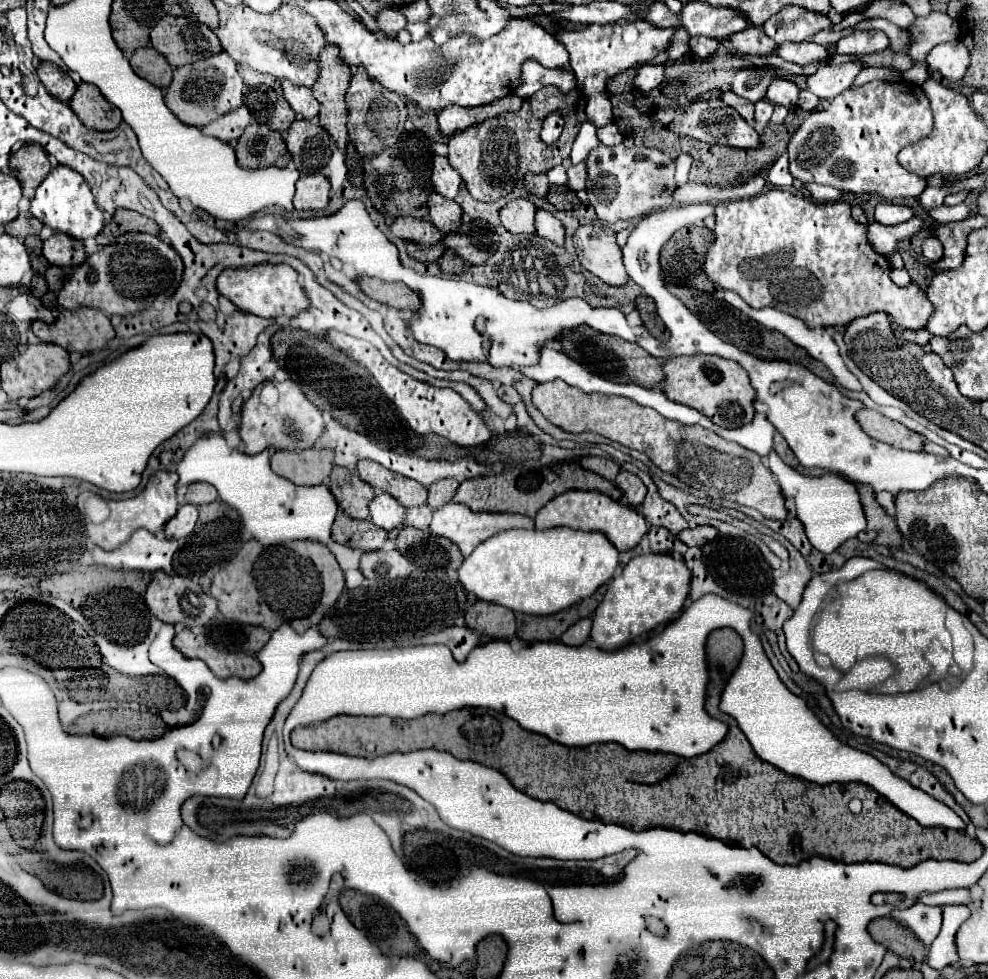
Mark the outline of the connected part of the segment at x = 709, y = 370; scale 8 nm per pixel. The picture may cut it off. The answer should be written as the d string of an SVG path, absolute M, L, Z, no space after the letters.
M712 355L674 357L668 359L664 371L666 371L666 379L662 387L670 401L700 411L702 415L706 415L708 419L712 419L716 425L724 429L736 429L752 421L754 417L752 403L756 391L750 387L750 381L746 379L746 373L742 371L742 367L738 367L738 363Z

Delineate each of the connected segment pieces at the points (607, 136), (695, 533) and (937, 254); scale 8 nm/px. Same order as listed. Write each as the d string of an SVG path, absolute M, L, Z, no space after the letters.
M610 123L610 125L602 127L602 129L598 129L598 137L600 137L600 141L606 143L608 147L618 145L618 143L624 139L624 135L620 133L620 129L618 129L614 123Z
M702 525L702 527L690 527L686 531L680 531L676 537L686 543L686 545L696 545L696 547L702 547L706 541L714 539L718 535L718 531L710 525Z
M928 237L928 239L924 241L924 245L922 245L922 255L924 255L928 261L932 261L932 263L940 261L940 257L942 257L942 245L940 245L940 241L934 239L934 237Z

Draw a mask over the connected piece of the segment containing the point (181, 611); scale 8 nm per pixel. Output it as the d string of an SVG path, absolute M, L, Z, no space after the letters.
M156 571L152 583L148 585L146 605L148 605L150 613L152 613L154 617L158 617L160 621L172 623L172 625L182 623L182 625L186 625L186 627L204 627L204 625L208 625L208 623L216 617L216 613L218 613L216 599L212 599L212 595L204 593L198 583L194 583L194 581L188 579L188 577L170 577L170 575L162 573L162 571Z

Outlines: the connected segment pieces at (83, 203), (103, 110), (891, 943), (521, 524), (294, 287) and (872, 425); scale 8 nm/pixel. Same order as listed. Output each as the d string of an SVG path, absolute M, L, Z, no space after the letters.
M54 167L50 171L50 175L38 187L36 197L30 203L30 211L36 219L40 219L52 231L66 233L80 241L88 237L96 237L104 229L104 213L94 203L94 195L88 183L82 179L82 175L78 175L76 171L70 171L70 167Z
M88 83L78 85L78 91L74 93L70 107L78 115L78 119L88 129L94 129L94 131L112 131L122 123L120 109L108 103L98 91L98 87Z
M880 917L874 919L868 925L870 935L884 945L888 951L894 951L896 955L908 959L910 963L922 963L926 961L926 953L928 949L912 935L912 931L908 927L902 927L896 919L892 917Z
M448 503L446 507L434 511L434 517L430 523L430 531L434 535L446 537L452 543L456 543L464 557L468 557L482 541L490 539L496 533L510 531L510 529L534 529L534 521L522 515L512 515L512 513L474 513L468 507L462 507L460 503Z
M258 265L258 267L238 267L226 269L218 277L220 295L228 297L240 311L276 319L276 317L296 317L310 307L310 299L298 283L298 273L290 265Z
M862 409L862 411L856 413L856 421L864 429L864 433L868 433L876 441L894 445L898 449L922 451L922 443L924 443L922 435L906 429L902 423L888 419L882 413L878 413L878 411Z

